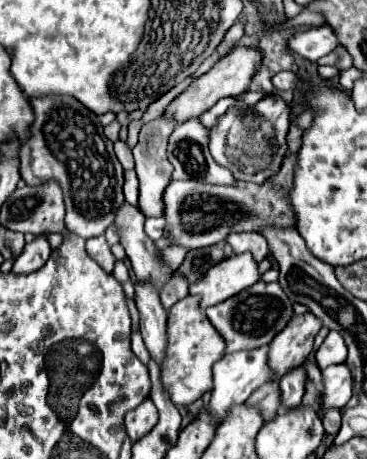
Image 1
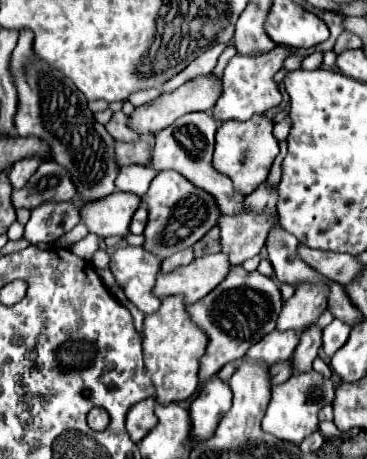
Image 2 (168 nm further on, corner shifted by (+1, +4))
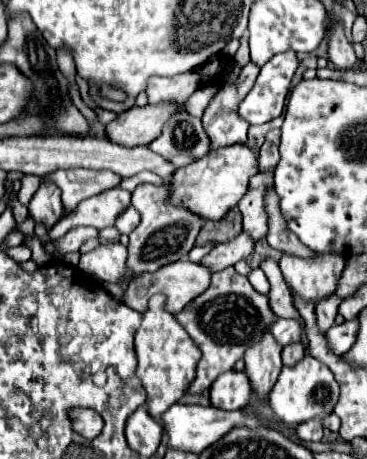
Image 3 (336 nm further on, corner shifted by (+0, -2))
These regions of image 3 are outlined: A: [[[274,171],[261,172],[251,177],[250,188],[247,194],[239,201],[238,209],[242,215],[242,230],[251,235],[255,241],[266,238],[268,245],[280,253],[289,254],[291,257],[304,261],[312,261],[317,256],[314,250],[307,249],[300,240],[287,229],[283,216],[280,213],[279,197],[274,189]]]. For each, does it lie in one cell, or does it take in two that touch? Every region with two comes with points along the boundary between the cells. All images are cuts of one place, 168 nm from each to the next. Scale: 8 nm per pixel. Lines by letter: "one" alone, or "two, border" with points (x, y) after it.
A: two, border (272, 188), (265, 193), (265, 209), (268, 216), (266, 237)

